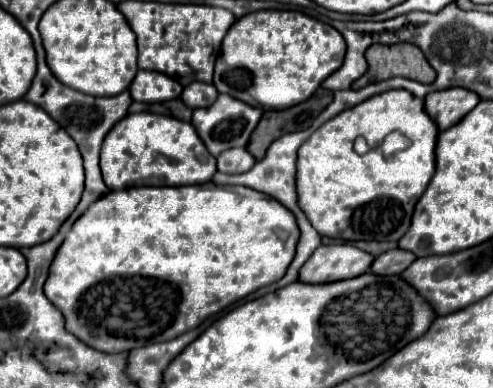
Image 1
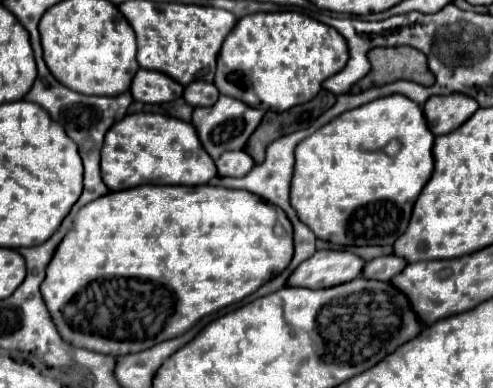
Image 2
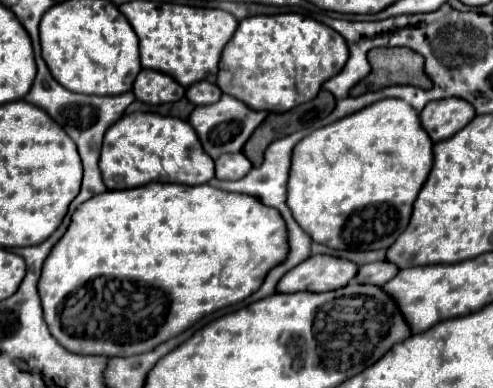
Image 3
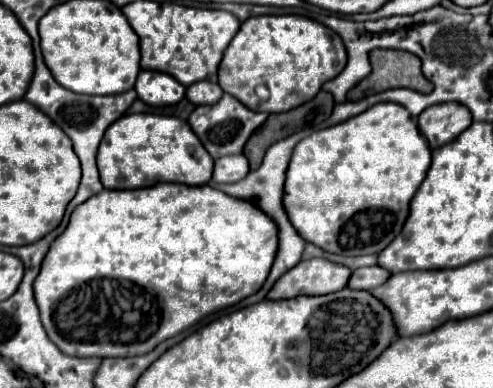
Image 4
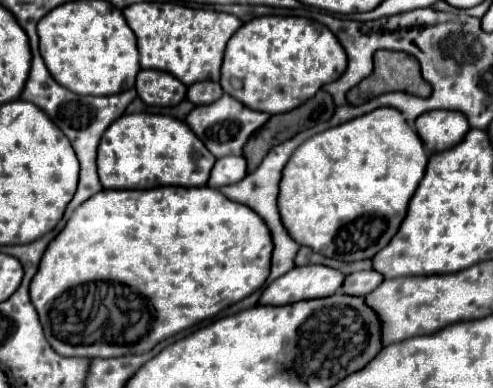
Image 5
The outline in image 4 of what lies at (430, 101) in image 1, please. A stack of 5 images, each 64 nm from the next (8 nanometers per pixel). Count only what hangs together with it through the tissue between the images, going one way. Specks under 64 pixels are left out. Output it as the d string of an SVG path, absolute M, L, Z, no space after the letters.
M438 104L418 116L418 130L426 136L432 150L456 140L470 124L472 118L460 104Z

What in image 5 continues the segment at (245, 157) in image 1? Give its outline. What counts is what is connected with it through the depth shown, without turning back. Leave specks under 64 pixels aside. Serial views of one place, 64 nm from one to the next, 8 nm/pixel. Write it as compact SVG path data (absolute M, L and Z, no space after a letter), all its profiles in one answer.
M224 156L218 158L212 172L208 186L210 188L222 188L228 184L236 184L246 176L246 160L244 156Z

